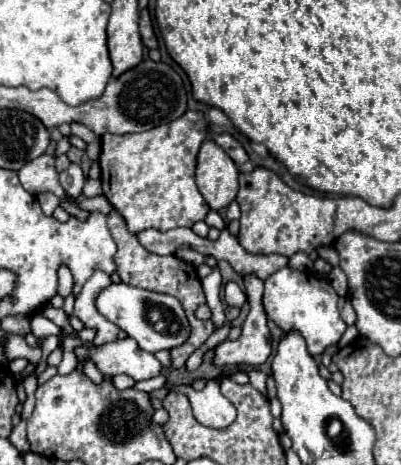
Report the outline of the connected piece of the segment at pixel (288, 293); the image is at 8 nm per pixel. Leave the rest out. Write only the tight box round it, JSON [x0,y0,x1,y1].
[263,266,347,358]

